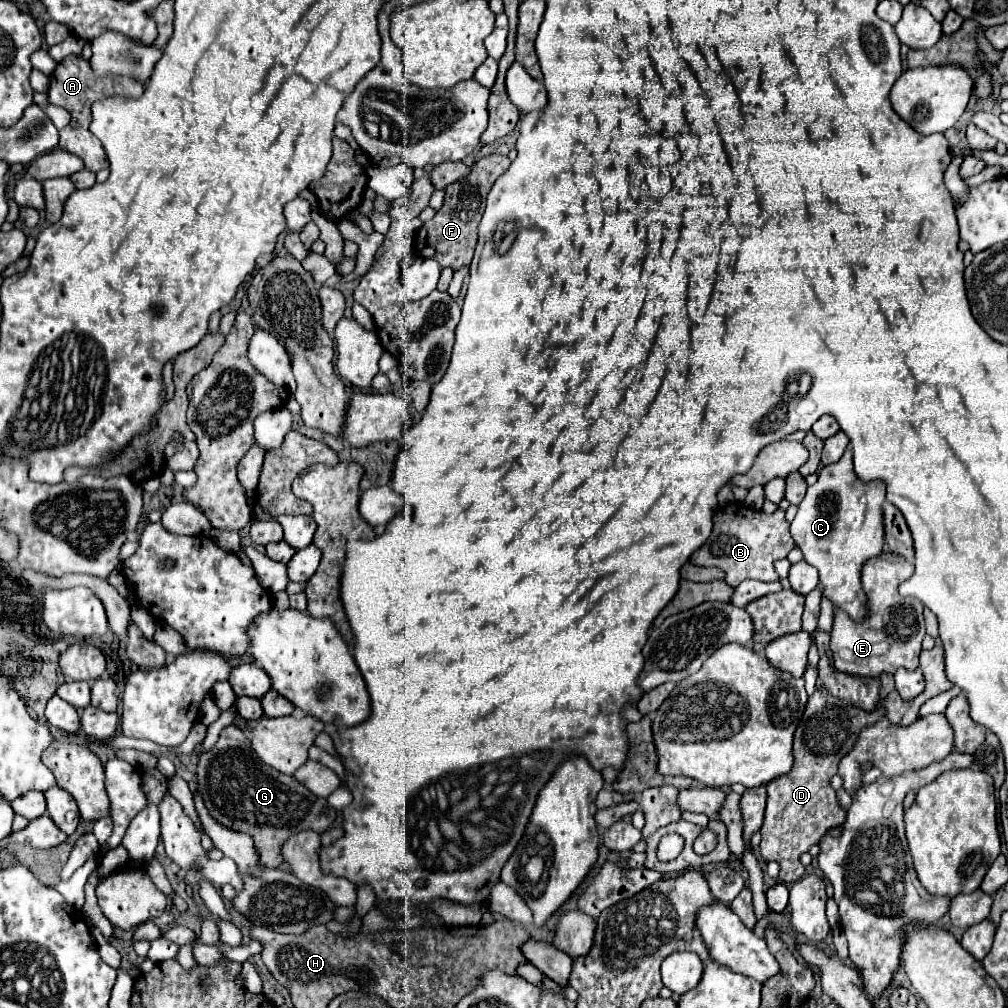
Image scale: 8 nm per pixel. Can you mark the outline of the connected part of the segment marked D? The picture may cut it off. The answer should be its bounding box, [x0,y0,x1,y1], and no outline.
[761,691,885,883]

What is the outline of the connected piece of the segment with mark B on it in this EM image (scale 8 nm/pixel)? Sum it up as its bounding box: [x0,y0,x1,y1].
[691,501,795,587]

